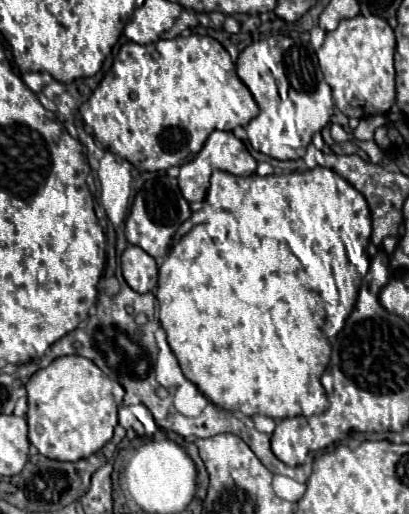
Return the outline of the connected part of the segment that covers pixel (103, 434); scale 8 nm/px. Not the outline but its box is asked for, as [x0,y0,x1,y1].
[26,355,125,461]

